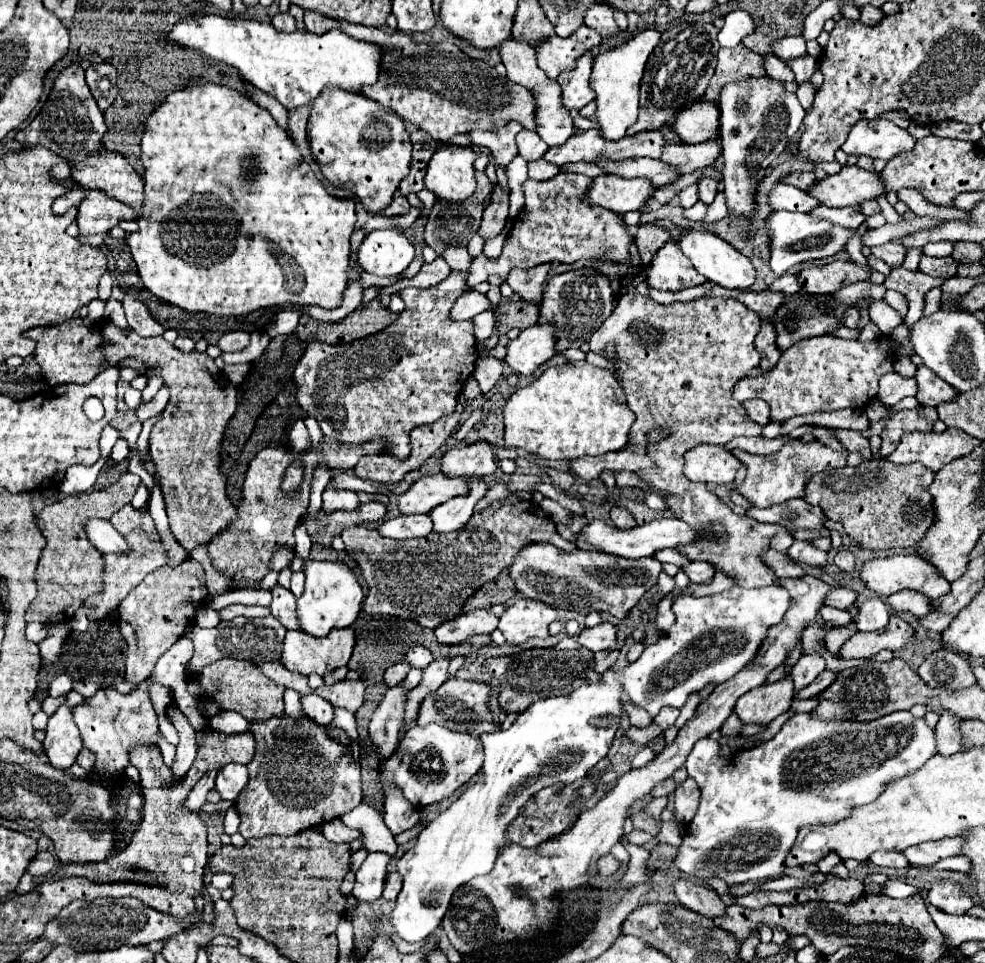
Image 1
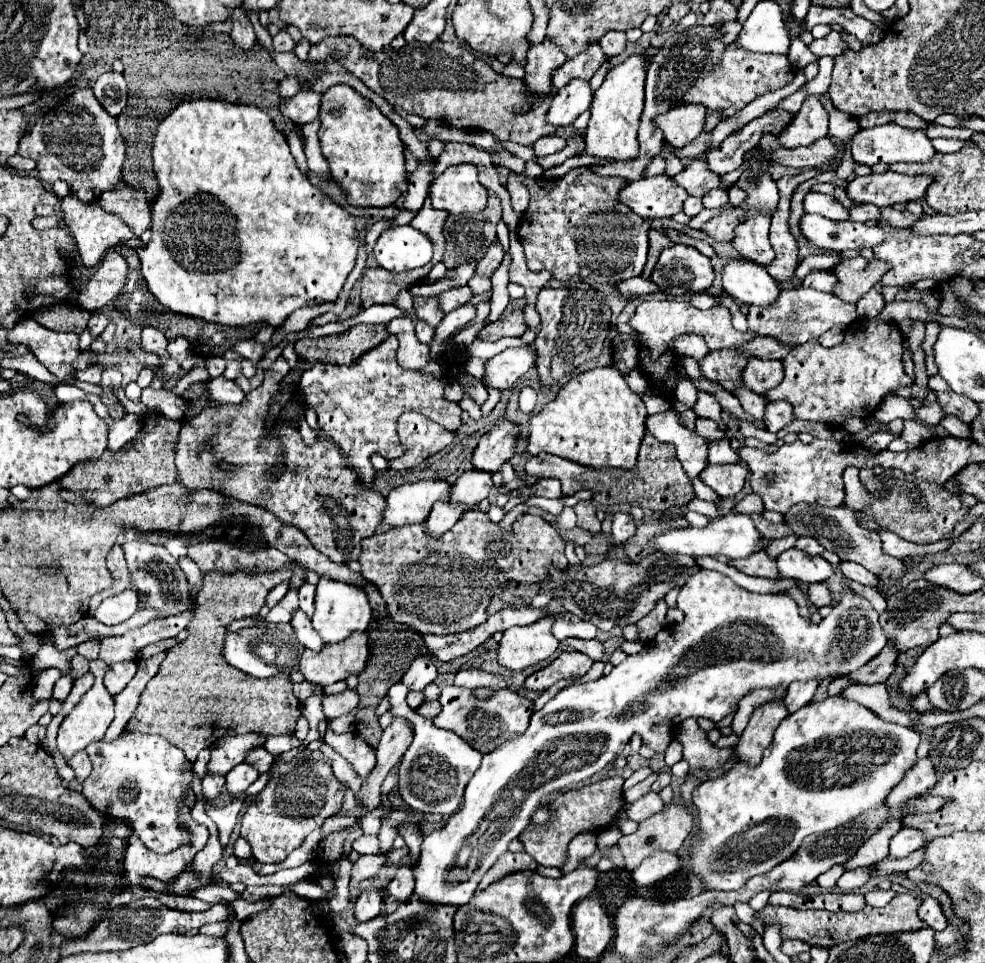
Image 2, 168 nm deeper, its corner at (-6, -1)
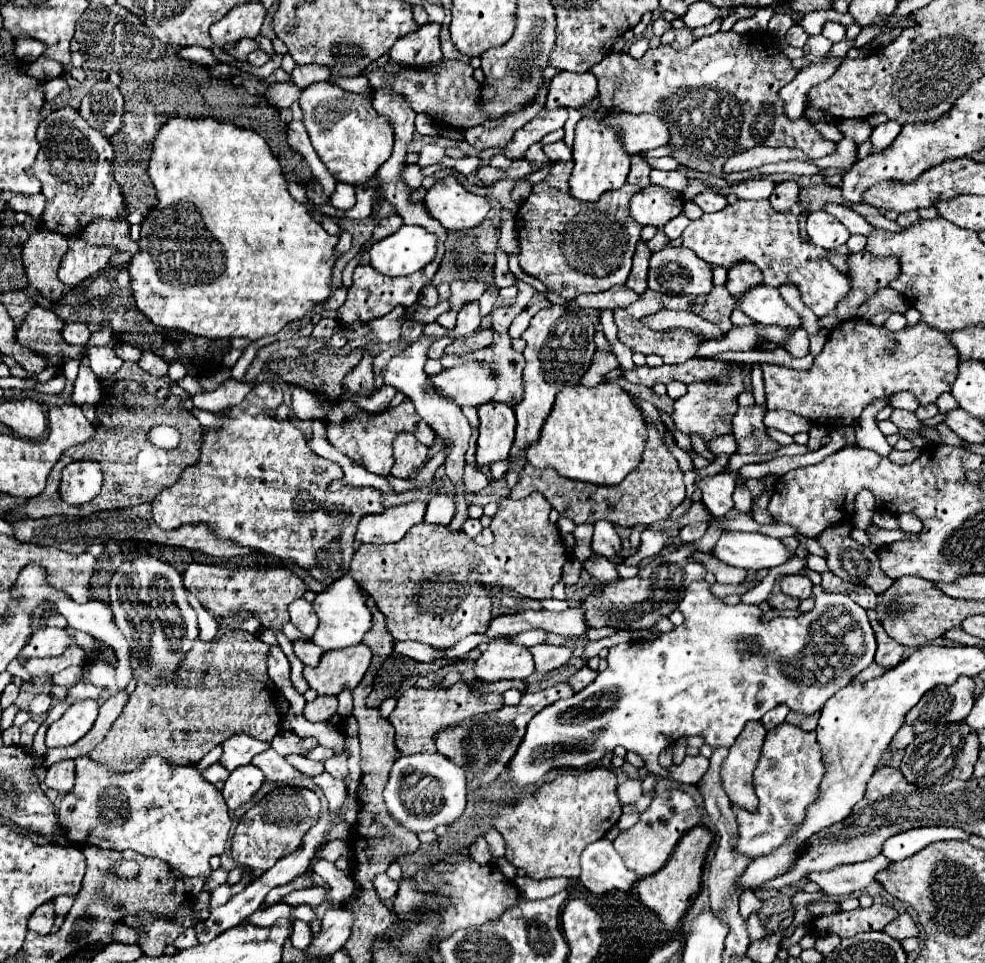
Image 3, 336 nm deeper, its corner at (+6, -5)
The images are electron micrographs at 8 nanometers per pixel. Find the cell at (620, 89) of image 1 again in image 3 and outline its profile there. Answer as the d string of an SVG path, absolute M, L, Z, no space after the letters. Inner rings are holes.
M607 110L601 114L591 112L589 116L581 118L575 128L575 144L573 144L575 168L569 178L569 192L573 198L577 198L581 202L597 202L603 192L617 190L627 182L631 160L625 154L625 150L621 150L621 142L617 140L617 132L613 132L611 128L605 128L601 124L601 120L607 114L609 114Z

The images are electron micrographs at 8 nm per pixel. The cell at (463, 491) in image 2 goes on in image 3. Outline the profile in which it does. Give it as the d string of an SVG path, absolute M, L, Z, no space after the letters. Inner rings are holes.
M465 466L465 476L463 476L463 484L465 484L465 490L467 492L481 492L489 480L483 472L479 472L477 468L473 466Z

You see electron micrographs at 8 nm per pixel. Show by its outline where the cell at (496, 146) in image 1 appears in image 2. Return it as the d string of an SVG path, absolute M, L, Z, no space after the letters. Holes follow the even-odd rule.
M581 166L574 168L559 180L525 176L523 184L531 194L531 204L519 220L517 236L519 236L519 242L523 244L529 270L535 270L535 272L549 270L557 280L569 280L575 274L579 274L581 278L589 278L593 274L595 282L603 282L603 284L619 284L643 272L643 266L647 262L649 222L637 216L635 212L629 212L629 208L625 208L617 200L617 192L627 184L627 180L603 178L589 172L587 167Z

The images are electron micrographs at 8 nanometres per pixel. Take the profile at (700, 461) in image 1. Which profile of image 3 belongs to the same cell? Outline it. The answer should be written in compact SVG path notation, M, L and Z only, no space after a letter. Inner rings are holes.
M721 472L699 480L699 486L703 486L703 504L713 518L721 518L733 508L733 498L731 498L735 490L733 476Z

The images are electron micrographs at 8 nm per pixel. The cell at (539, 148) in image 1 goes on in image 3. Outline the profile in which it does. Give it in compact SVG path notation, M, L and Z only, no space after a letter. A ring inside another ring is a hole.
M559 140L555 144L547 144L547 146L543 146L543 150L553 162L569 162L571 160L571 148L563 140Z

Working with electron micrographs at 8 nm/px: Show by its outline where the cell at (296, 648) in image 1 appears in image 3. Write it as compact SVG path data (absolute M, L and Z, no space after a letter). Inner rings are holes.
M365 644L325 652L317 668L305 668L307 684L321 696L337 696L341 690L353 690L363 680L371 650Z

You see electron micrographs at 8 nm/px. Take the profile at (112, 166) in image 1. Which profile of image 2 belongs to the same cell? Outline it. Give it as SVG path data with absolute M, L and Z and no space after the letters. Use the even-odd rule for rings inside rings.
M119 182L113 190L103 192L99 202L107 212L121 216L121 220L125 220L125 224L133 228L137 238L151 224L151 210L149 210L151 202L147 200L141 186Z

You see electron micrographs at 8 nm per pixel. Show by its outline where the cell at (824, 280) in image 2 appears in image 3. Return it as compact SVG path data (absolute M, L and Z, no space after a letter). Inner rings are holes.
M737 200L717 214L703 214L685 228L681 240L683 248L693 250L701 260L713 266L729 270L739 262L751 262L761 270L765 286L797 286L803 304L809 306L815 316L831 314L851 290L849 276L837 272L829 262L829 252L801 238L797 214L791 210L777 212L769 200Z

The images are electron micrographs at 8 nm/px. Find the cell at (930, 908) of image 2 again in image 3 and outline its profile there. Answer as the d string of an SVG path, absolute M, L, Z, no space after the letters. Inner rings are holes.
M899 914L889 926L883 928L883 932L889 934L891 938L895 938L895 940L903 940L903 938L909 938L909 936L917 936L919 930L917 930L917 926L915 926L915 922L911 920L909 914Z

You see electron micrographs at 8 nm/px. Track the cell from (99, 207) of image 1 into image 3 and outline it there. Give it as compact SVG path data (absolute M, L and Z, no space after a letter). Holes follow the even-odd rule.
M77 236L77 240L69 240L69 252L61 262L59 268L59 280L75 288L85 278L101 272L113 254L113 248L97 248L85 242L83 236Z

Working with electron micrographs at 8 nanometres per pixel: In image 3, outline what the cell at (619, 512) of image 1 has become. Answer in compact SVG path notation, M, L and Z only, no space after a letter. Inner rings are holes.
M605 520L595 524L591 548L599 556L615 556L621 550L621 540L619 540L613 524L609 524Z

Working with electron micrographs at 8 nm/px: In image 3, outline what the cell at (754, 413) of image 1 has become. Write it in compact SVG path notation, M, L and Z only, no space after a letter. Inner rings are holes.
M769 410L765 414L765 426L781 430L785 434L795 434L801 430L809 430L811 422L807 422L805 418L801 418L793 412L787 412L787 410Z

